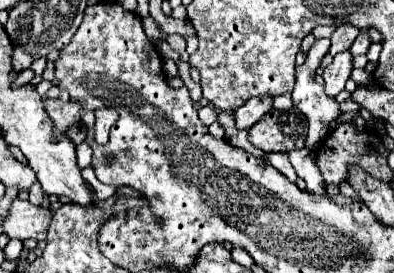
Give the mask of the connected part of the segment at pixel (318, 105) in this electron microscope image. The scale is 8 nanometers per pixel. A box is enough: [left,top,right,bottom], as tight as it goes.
[292,38,340,152]

